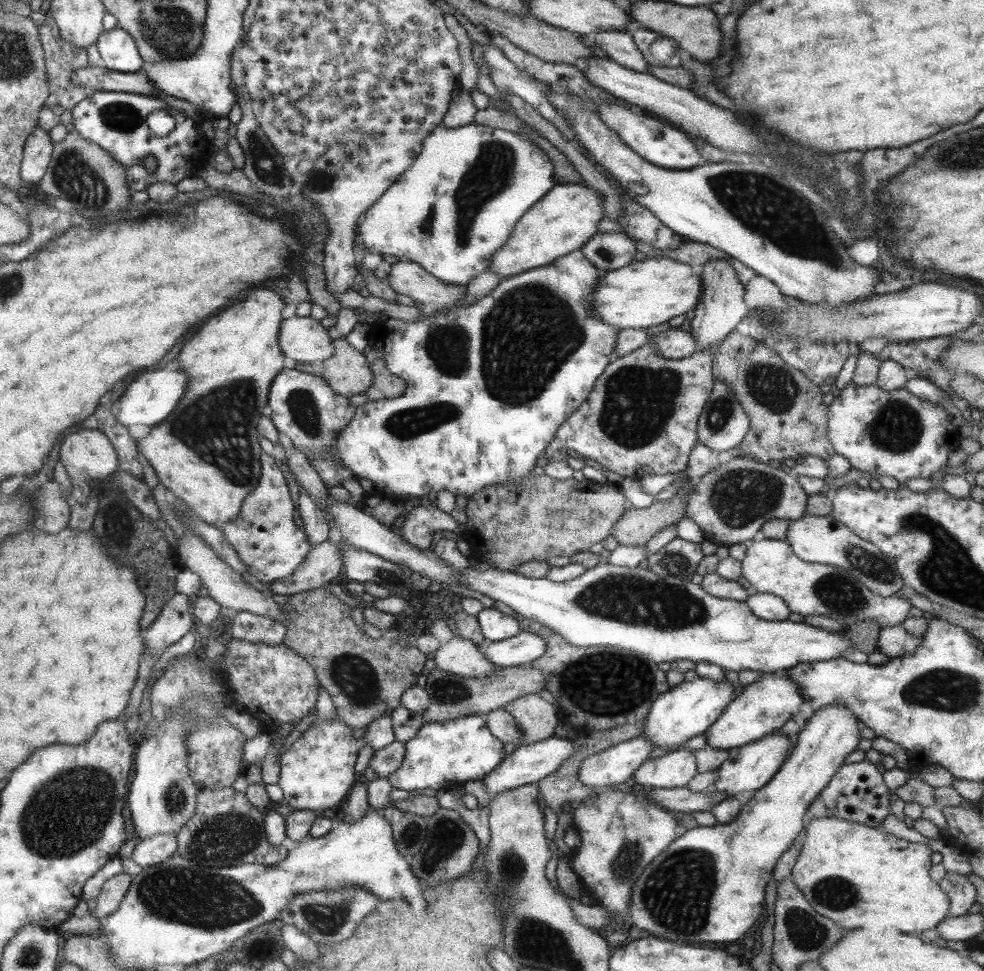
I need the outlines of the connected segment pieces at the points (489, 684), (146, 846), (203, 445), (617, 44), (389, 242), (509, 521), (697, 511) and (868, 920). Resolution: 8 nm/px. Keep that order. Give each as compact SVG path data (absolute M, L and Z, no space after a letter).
M519 665L507 668L495 668L484 678L463 679L462 677L451 675L437 667L430 667L430 673L426 676L426 692L430 697L430 704L421 713L423 723L443 722L447 719L478 714L485 715L506 706L507 703L518 699L520 696L529 693L539 693L546 685L543 673L531 665Z
M175 833L158 834L139 840L134 846L131 859L142 869L151 865L158 865L175 853L177 841Z
M272 286L253 287L243 302L233 304L219 316L207 320L197 336L181 348L179 371L187 375L186 392L163 424L157 424L147 436L135 438L138 455L143 456L168 493L187 506L191 514L206 524L221 528L238 516L242 500L254 490L259 480L259 444L255 422L261 419L261 408L268 404L267 390L283 369L283 353L278 344L282 324L282 297Z
M595 32L592 36L596 45L619 66L647 73L647 62L634 46L629 32Z
M473 122L455 126L455 128L447 128L446 125L440 123L422 140L422 144L423 150L414 159L415 164L411 168L407 168L407 172L403 172L403 176L399 176L399 180L395 180L395 184L391 188L387 188L387 192L381 198L375 200L364 211L357 224L356 238L372 253L389 254L391 257L397 256L400 260L421 265L431 276L437 277L445 284L467 286L469 280L489 267L491 259L494 258L494 252L497 252L506 243L511 231L514 230L515 223L522 218L531 206L543 199L547 192L551 191L551 188L554 188L554 165L551 164L550 157L538 145L531 143L529 139L521 137L518 133L476 125Z
M545 474L525 476L521 480L489 485L468 496L465 505L467 521L462 537L469 543L471 555L493 568L514 572L519 564L531 561L543 562L551 556L571 556L576 552L588 551L596 543L602 543L622 518L626 495L611 484L600 484L584 478L577 481L557 481Z
M735 456L734 458L731 458L729 462L725 464L719 464L715 469L711 470L708 474L705 474L697 483L693 484L693 488L687 492L687 496L685 496L685 514L683 516L691 518L691 521L695 522L697 526L699 526L699 529L703 532L703 537L706 540L711 541L714 543L717 547L718 546L727 546L734 544L748 544L751 542L752 537L756 532L761 531L762 524L766 523L767 520L779 518L779 519L787 519L789 521L797 520L801 514L803 514L803 510L805 510L805 502L807 502L807 495L805 494L805 498L797 498L799 496L799 490L801 490L801 486L799 486L799 482L795 480L795 478L791 478L791 476L787 476L785 472L781 469L777 468L771 468L771 466L768 466L767 463L761 463L758 461L754 461L751 458L747 457L741 457L741 456Z
M835 816L812 818L804 833L801 850L795 858L790 871L794 885L802 895L811 900L811 908L829 920L835 920L845 930L853 928L873 928L873 930L899 930L899 932L917 932L929 934L933 928L945 919L945 906L950 908L950 901L945 900L945 893L938 884L929 878L929 850L927 844L907 842L895 838L875 827L840 819Z

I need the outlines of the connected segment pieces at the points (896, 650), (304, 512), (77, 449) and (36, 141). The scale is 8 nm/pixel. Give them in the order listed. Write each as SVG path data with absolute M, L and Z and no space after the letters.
M901 625L883 627L878 632L874 650L890 658L895 658L915 652L919 642L921 642L921 637L907 633Z
M303 488L299 489L297 504L299 505L299 518L303 522L303 529L309 538L309 543L317 545L327 540L329 524L326 514L311 500Z
M82 429L61 441L59 460L71 483L71 495L79 504L85 504L89 496L89 486L93 480L103 480L112 476L120 466L119 456L111 439L101 430Z
M39 127L31 133L24 148L22 162L22 180L26 183L38 183L43 179L54 153L54 142L49 131Z

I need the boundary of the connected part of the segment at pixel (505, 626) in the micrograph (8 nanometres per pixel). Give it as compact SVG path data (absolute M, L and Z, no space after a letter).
M495 608L481 609L476 616L483 638L499 641L519 634L517 619L499 612Z

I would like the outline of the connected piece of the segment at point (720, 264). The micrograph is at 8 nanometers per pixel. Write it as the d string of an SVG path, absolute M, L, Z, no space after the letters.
M709 261L703 265L703 270L699 274L701 280L702 294L699 295L698 304L693 308L694 316L690 321L690 330L695 339L695 351L715 348L729 332L733 331L736 324L745 315L749 314L749 309L743 300L746 294L744 286L739 283L735 269L727 261Z

